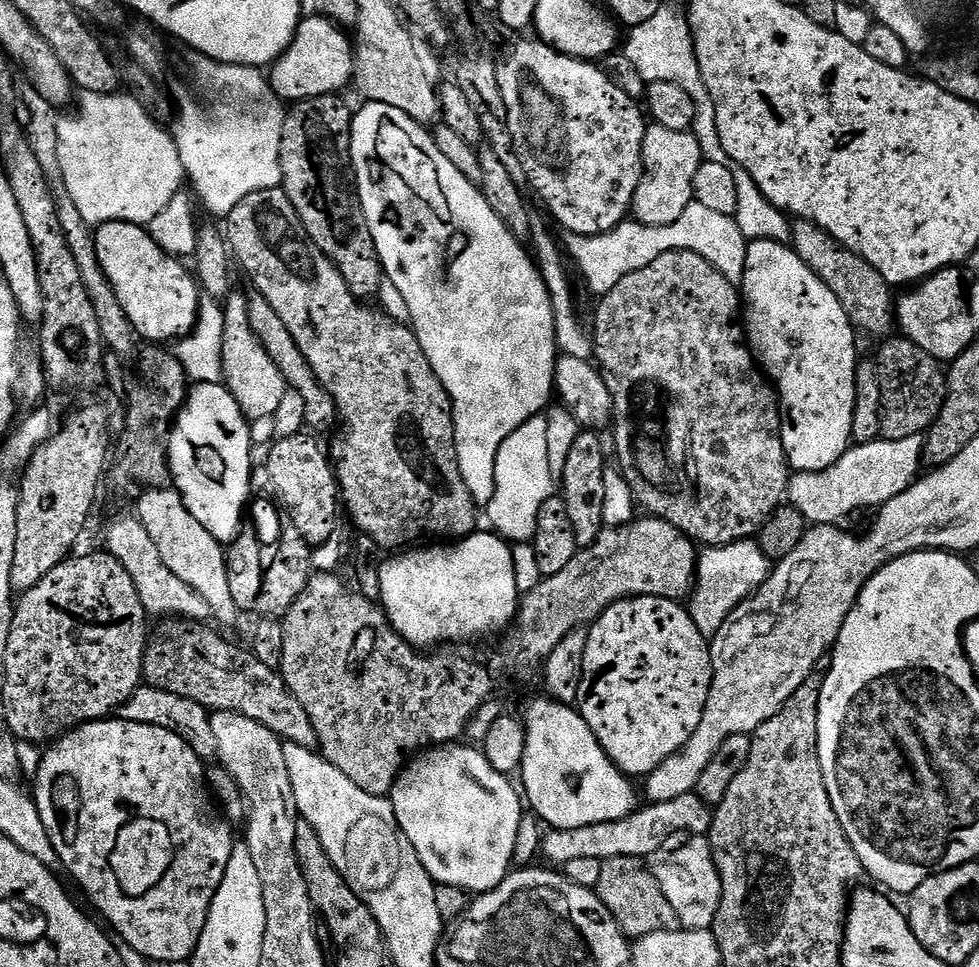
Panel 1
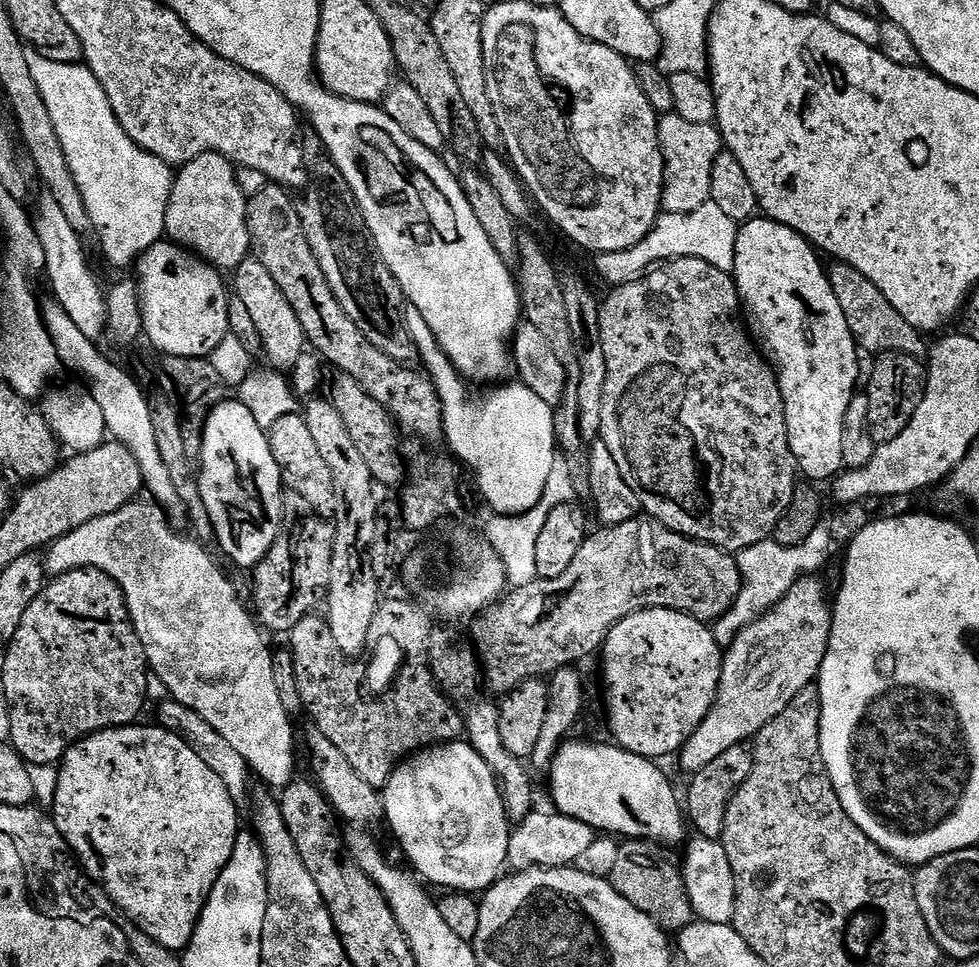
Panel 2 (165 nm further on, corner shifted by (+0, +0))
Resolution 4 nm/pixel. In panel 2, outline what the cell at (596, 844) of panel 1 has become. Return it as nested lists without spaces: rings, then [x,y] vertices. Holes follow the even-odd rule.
[[[533,810],[522,823],[511,829],[508,838],[508,864],[515,871],[528,868],[566,868],[575,865],[576,859],[598,838],[595,828],[586,826],[569,816],[561,816],[555,810]]]

